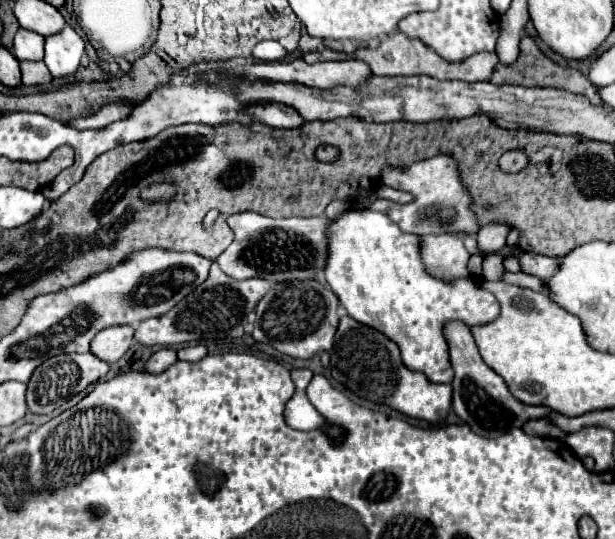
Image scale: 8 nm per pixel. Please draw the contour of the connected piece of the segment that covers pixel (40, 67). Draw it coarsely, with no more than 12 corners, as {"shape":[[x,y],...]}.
{"shape":[[21,64],[23,84],[39,86],[53,82],[45,64]]}

